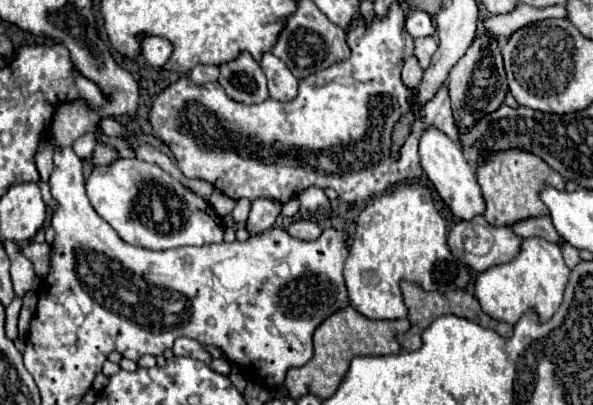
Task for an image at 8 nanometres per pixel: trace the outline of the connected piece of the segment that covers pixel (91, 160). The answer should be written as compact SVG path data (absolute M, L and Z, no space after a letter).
M97 143L93 155L87 157L85 161L87 161L87 165L95 167L95 165L107 165L107 161L115 161L115 157L119 157L119 153L113 147L109 147L105 143Z

